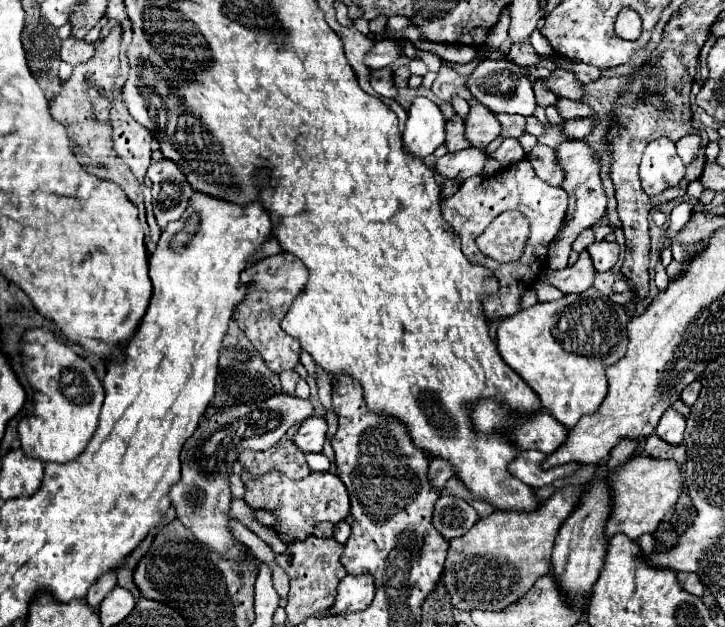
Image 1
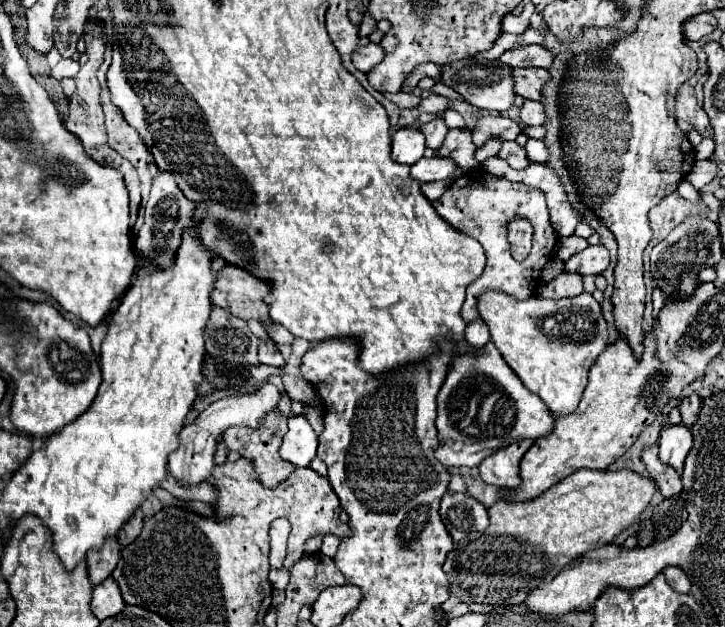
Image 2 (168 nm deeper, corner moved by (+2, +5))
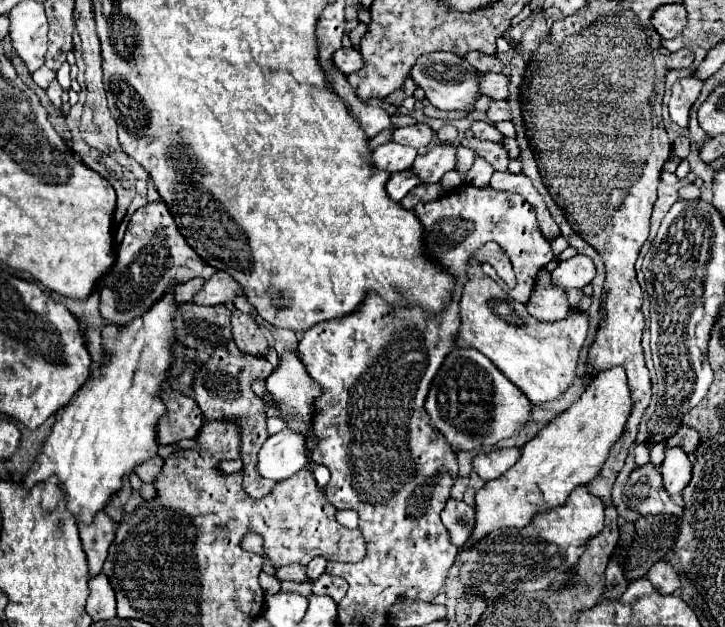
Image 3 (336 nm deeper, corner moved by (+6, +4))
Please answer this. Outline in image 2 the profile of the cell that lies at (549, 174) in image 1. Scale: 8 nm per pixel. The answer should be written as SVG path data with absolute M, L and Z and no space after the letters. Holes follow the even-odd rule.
M505 141L497 153L497 157L505 159L509 163L509 167L513 169L523 169L529 165L529 161L525 159L525 147L519 147L515 141Z

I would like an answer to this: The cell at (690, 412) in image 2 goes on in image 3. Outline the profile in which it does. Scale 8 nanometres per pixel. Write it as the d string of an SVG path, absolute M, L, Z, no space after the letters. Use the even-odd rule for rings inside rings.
M681 424L679 432L675 432L671 440L667 440L667 446L681 446L687 454L693 454L695 444L699 444L699 434L695 432L695 428L687 428L687 424Z

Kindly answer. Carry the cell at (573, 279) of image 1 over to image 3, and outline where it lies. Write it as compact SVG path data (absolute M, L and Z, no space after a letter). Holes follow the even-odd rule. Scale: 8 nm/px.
M535 286L529 302L527 302L529 312L543 322L555 322L561 320L569 314L571 306L567 300L567 290L565 288L541 288Z

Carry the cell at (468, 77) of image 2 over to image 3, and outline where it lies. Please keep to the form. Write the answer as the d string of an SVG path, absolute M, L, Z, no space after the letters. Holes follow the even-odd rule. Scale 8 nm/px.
M431 52L431 54L423 54L413 70L411 70L413 80L417 82L417 86L421 86L425 90L425 96L431 104L435 104L435 108L439 110L463 110L463 112L471 112L475 102L481 98L479 92L479 70L473 68L465 58L451 54L451 52Z

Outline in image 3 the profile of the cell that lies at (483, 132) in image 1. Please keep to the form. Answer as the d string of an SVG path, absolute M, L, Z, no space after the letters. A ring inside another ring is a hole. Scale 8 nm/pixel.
M439 142L423 156L417 156L413 164L413 172L423 178L423 182L439 182L441 176L457 166L455 146L447 142Z

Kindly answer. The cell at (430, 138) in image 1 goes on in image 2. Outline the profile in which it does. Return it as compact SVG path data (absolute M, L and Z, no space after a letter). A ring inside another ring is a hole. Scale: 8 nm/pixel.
M417 127L397 129L391 137L391 159L395 163L413 165L423 157L425 137Z

